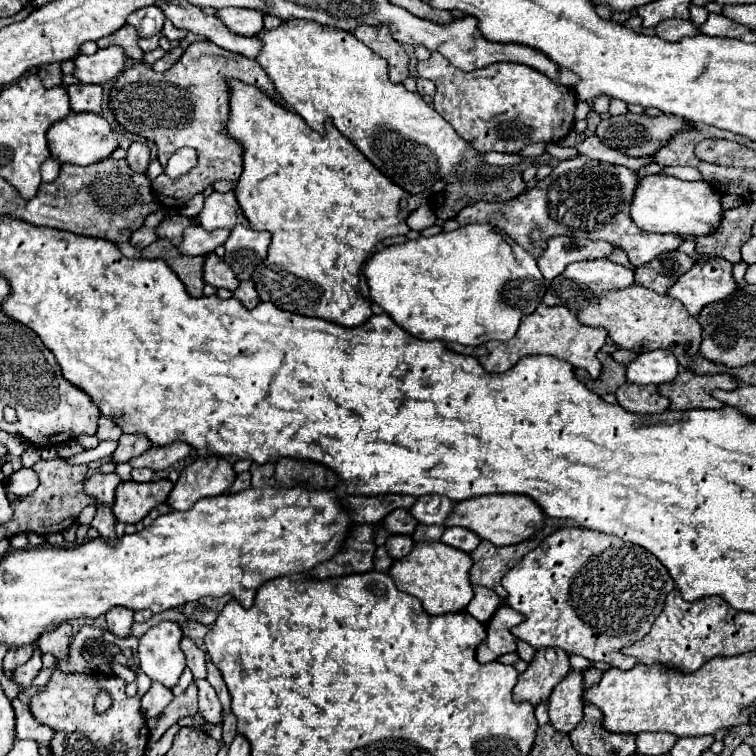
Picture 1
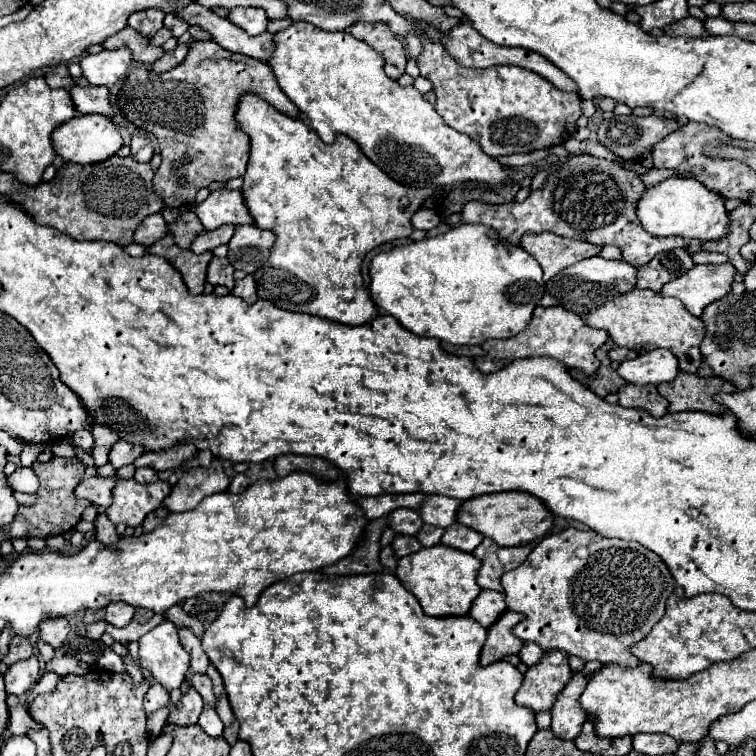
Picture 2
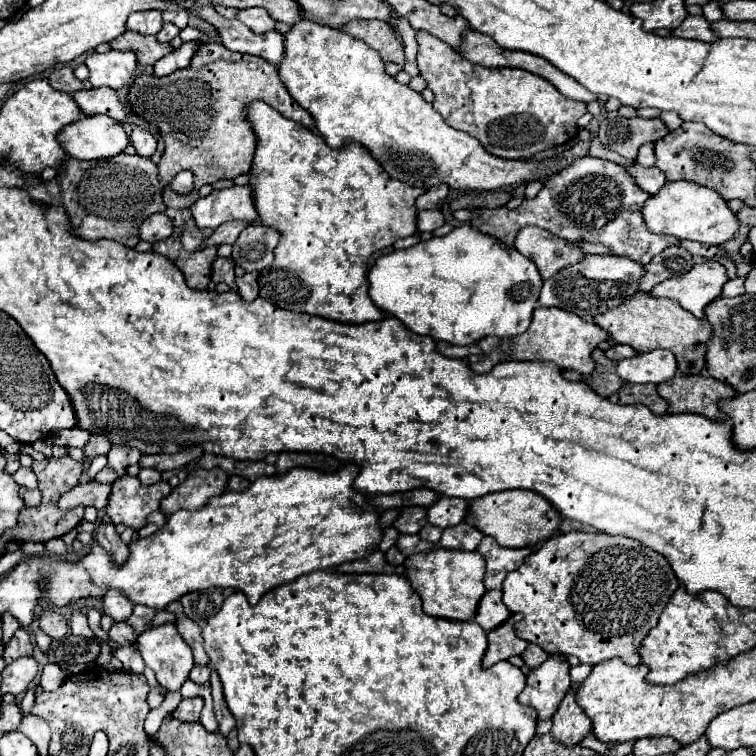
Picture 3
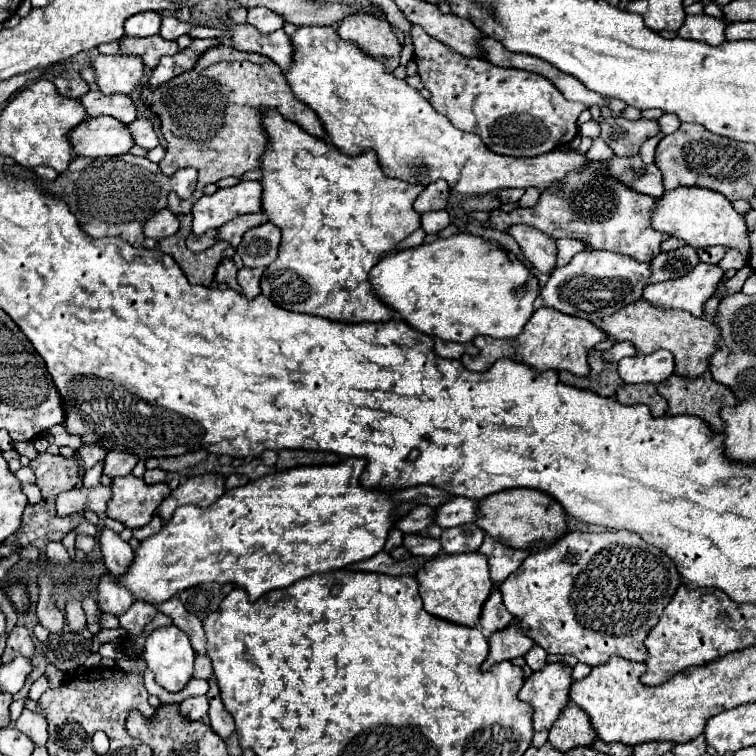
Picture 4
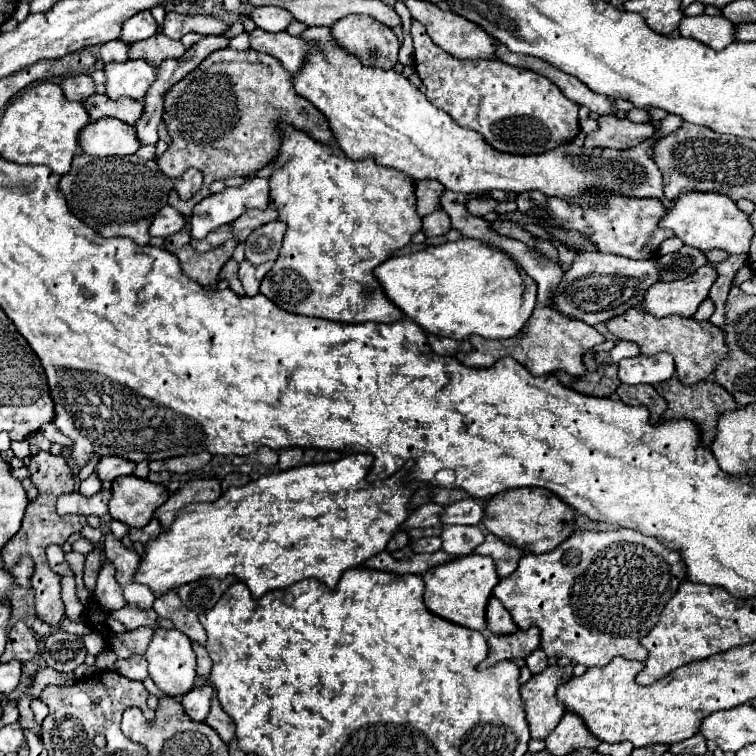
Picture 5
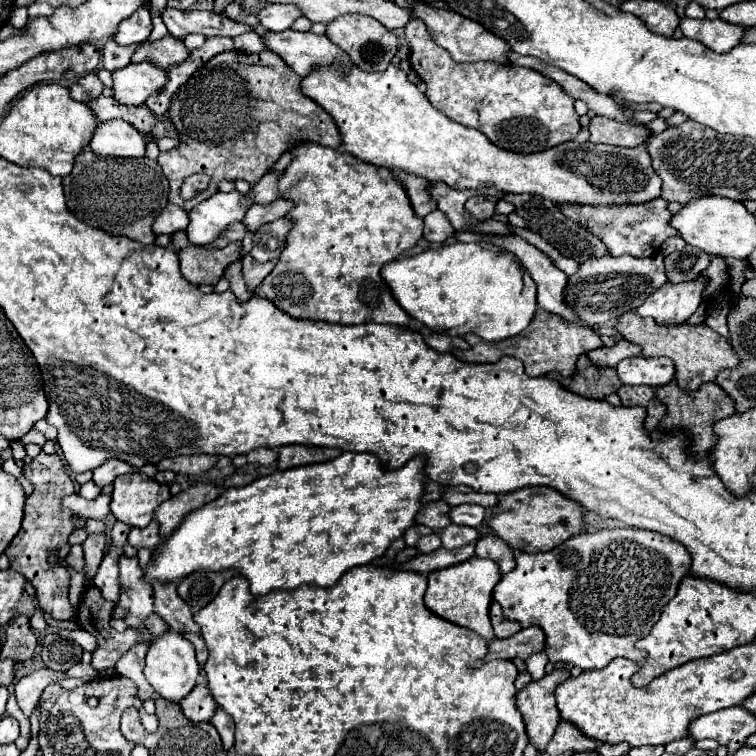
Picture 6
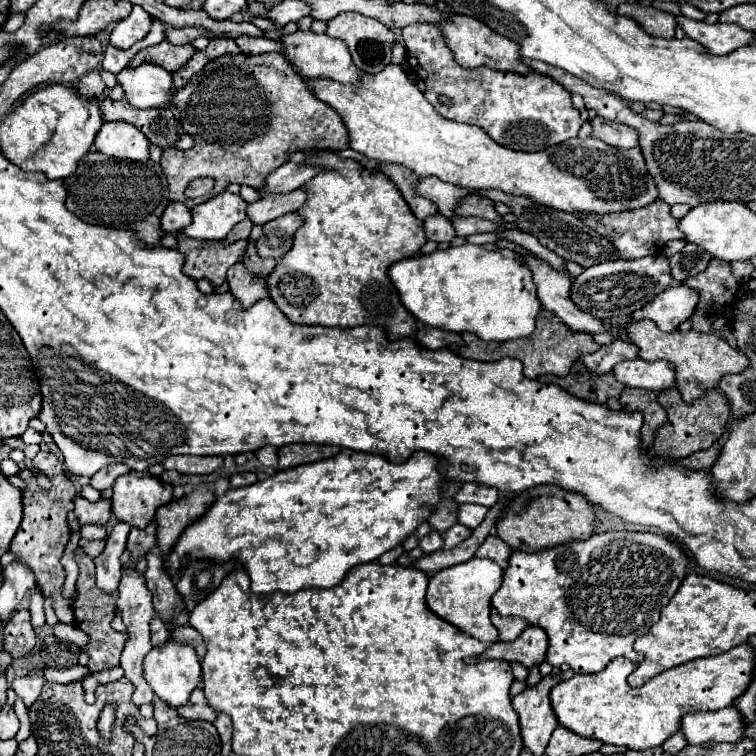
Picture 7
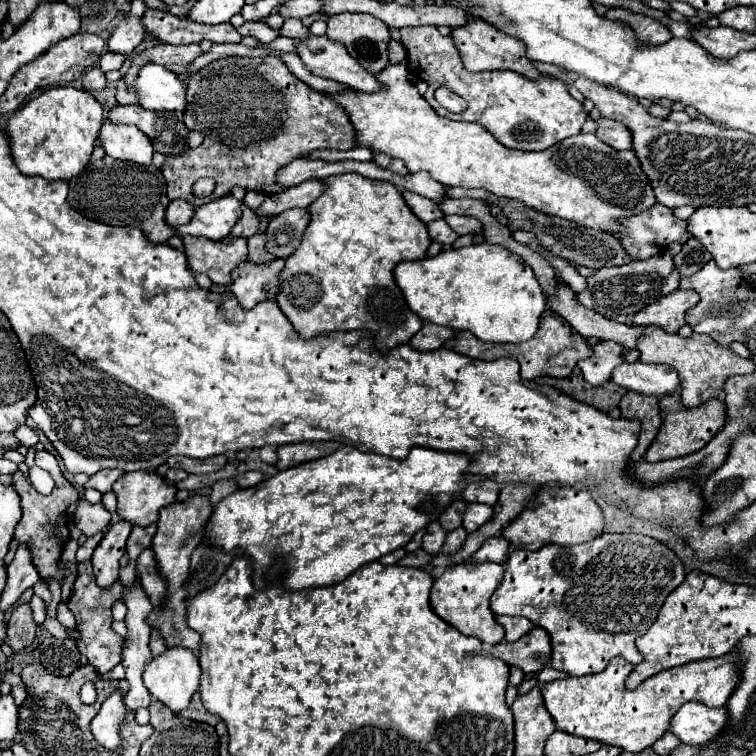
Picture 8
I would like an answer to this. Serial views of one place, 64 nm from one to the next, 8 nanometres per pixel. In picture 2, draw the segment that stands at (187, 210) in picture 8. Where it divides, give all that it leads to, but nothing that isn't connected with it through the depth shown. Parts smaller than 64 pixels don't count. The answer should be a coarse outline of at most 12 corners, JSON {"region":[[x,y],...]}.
{"region":[[152,214],[134,232],[134,242],[150,246],[168,234],[162,214]]}

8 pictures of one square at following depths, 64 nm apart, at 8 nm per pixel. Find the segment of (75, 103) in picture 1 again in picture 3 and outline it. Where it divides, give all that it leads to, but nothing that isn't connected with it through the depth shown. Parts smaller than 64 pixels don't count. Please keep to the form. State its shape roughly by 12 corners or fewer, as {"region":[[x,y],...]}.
{"region":[[112,88],[80,90],[74,100],[86,116],[128,118]]}

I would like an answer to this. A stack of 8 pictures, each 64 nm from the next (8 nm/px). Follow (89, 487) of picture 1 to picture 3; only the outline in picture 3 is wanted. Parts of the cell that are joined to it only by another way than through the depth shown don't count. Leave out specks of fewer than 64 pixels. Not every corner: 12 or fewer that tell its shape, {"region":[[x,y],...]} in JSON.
{"region":[[78,484],[60,496],[60,510],[94,506],[104,512],[112,486]]}

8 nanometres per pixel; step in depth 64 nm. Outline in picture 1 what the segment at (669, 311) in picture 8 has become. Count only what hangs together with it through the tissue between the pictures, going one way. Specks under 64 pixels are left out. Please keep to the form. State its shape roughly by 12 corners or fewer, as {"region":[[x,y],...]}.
{"region":[[724,258],[696,262],[666,294],[692,316],[736,290]]}

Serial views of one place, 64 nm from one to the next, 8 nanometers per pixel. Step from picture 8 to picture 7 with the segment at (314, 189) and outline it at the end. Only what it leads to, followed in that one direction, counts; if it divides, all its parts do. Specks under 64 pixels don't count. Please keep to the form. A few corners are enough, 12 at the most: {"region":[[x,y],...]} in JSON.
{"region":[[306,188],[264,196],[248,206],[254,224],[266,224],[296,212],[306,202]]}

